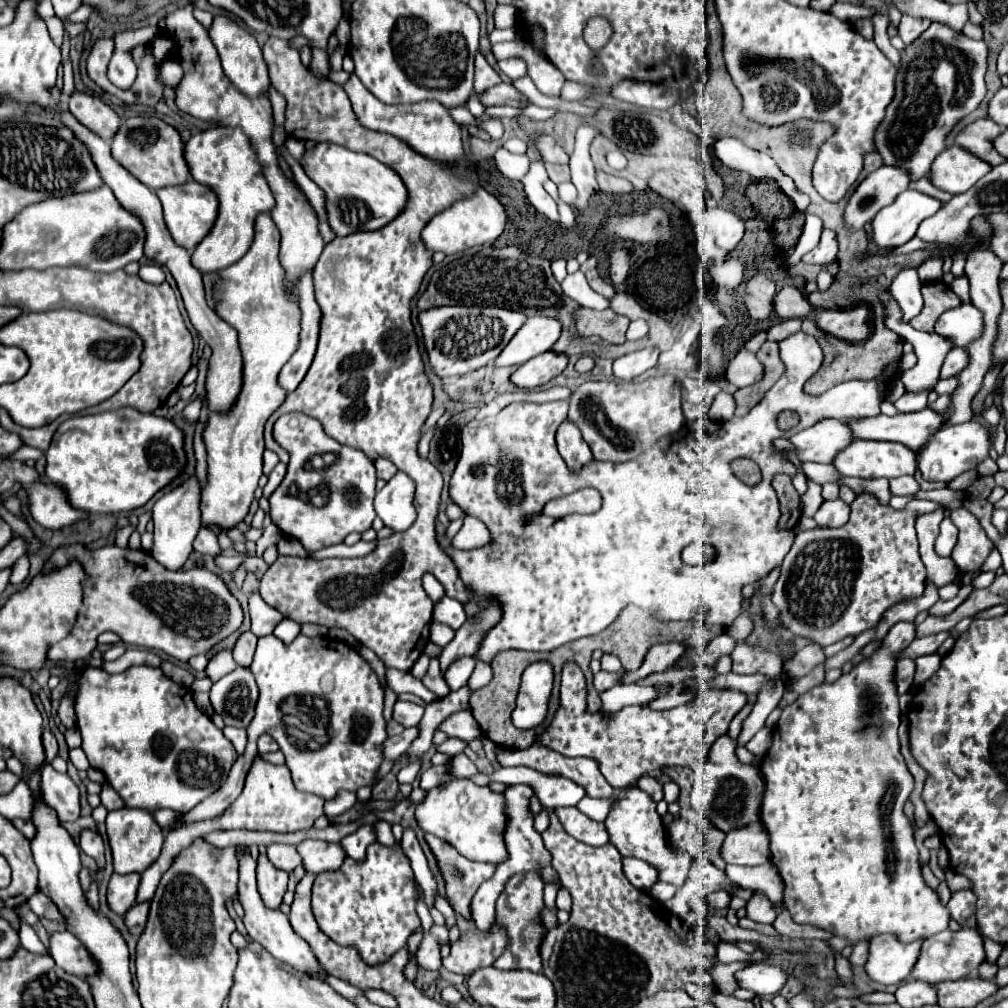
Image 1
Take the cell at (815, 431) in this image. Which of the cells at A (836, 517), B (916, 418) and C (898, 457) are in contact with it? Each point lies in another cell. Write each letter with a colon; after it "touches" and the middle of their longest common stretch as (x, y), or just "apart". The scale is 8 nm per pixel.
A: apart
B: touches (850, 428)
C: touches (842, 450)

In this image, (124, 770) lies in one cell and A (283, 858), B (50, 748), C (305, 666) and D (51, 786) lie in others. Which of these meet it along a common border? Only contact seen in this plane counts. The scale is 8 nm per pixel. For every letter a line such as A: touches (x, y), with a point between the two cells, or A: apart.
A: apart
B: apart
C: touches (214, 790)
D: apart

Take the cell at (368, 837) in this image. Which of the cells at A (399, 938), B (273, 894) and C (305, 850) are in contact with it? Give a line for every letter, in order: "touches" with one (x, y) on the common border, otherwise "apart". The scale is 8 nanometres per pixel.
A: touches (365, 857)
B: apart
C: touches (343, 848)

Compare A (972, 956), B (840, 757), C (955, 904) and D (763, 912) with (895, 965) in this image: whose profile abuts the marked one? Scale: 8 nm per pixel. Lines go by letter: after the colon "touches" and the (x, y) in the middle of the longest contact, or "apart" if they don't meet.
A: touches (917, 959)
B: touches (897, 937)
C: apart
D: apart

